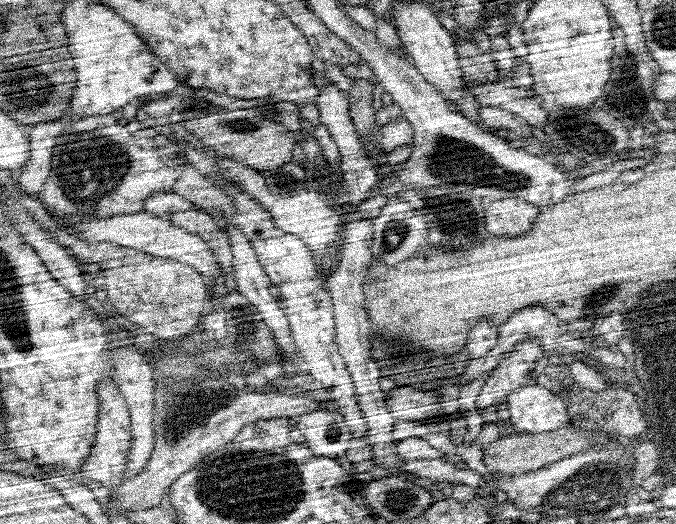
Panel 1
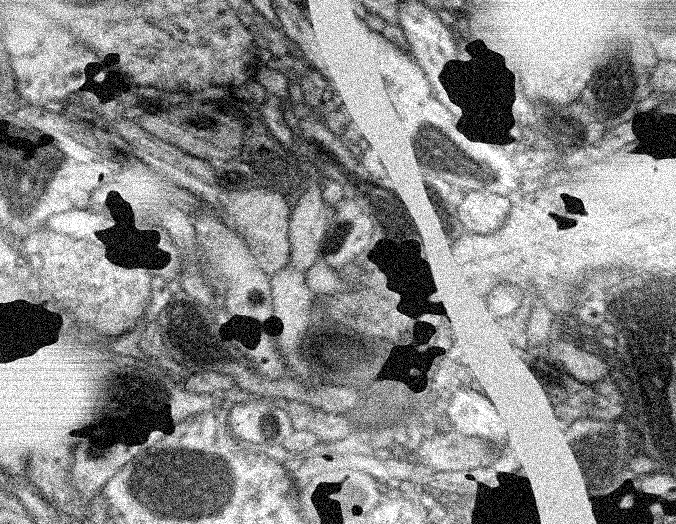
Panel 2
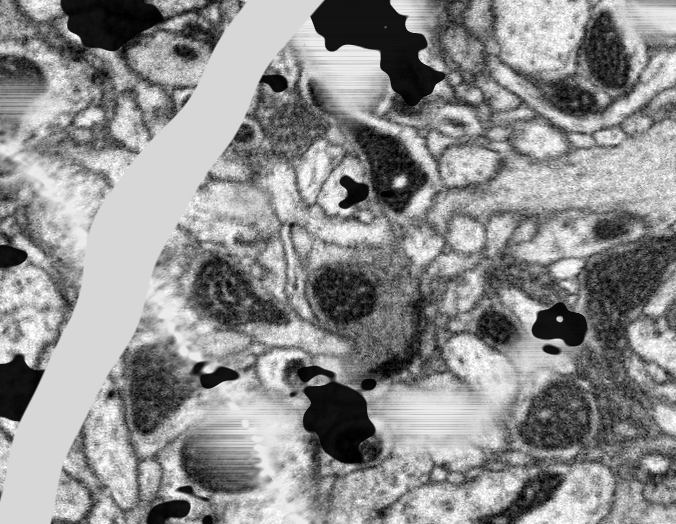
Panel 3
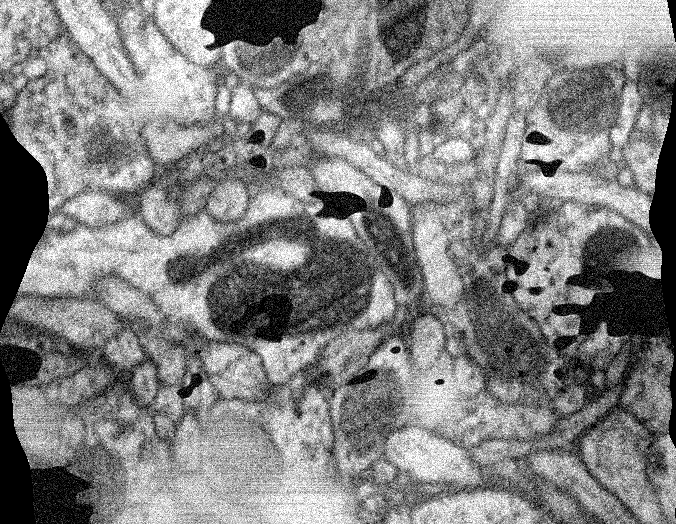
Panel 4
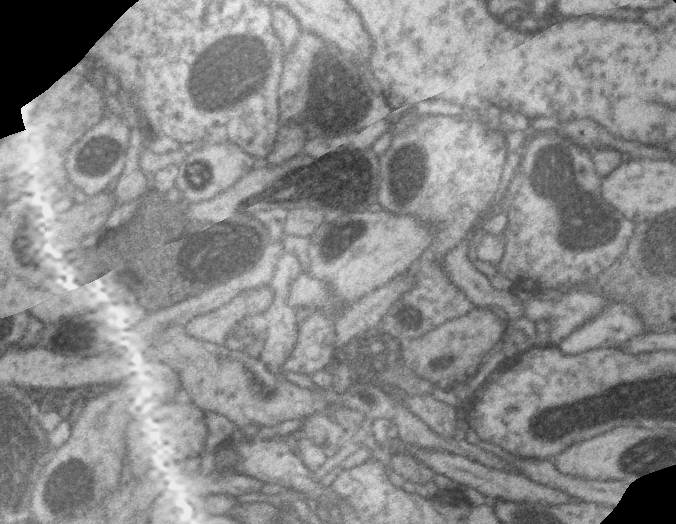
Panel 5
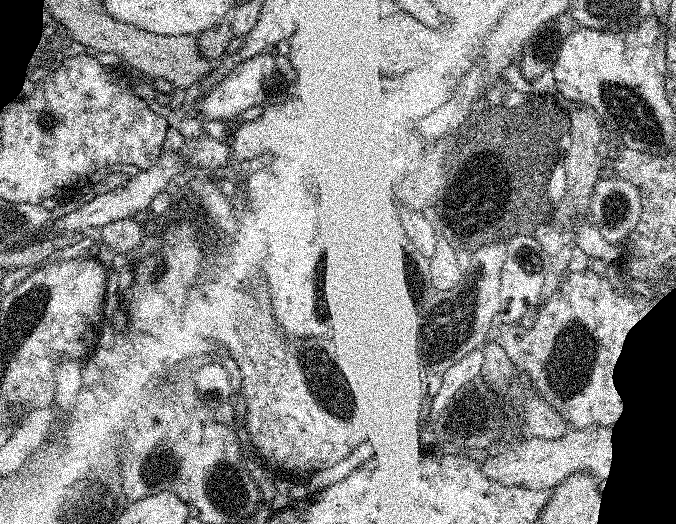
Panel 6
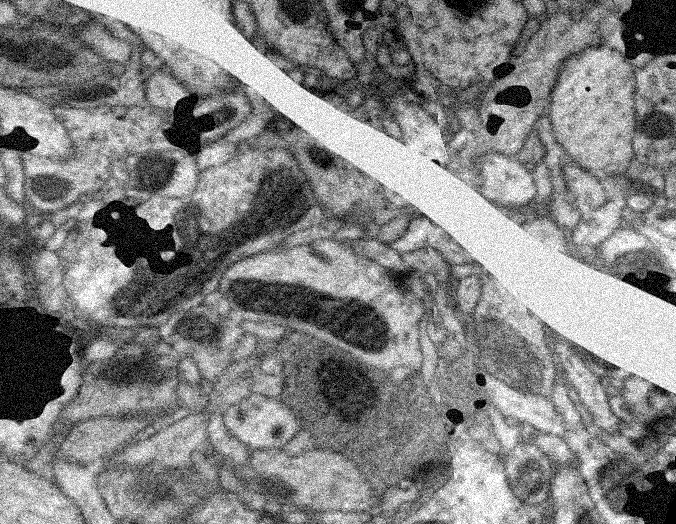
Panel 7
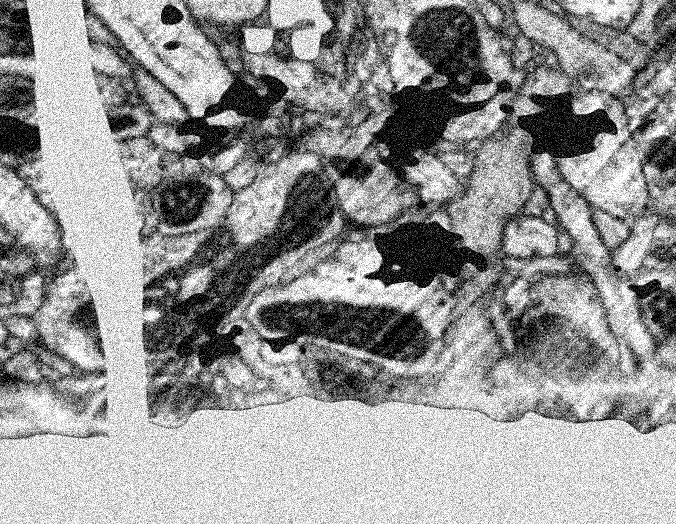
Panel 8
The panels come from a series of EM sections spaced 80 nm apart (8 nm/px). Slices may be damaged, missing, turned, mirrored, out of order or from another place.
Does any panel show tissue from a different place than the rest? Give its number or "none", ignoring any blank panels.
4

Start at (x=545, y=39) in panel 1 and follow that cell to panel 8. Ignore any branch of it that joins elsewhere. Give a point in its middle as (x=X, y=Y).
(x=600, y=157)

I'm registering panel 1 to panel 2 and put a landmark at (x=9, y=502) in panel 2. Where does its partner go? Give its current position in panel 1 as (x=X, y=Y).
(x=80, y=508)

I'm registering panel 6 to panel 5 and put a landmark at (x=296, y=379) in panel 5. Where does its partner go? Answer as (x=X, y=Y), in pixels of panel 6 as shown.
(x=251, y=175)

